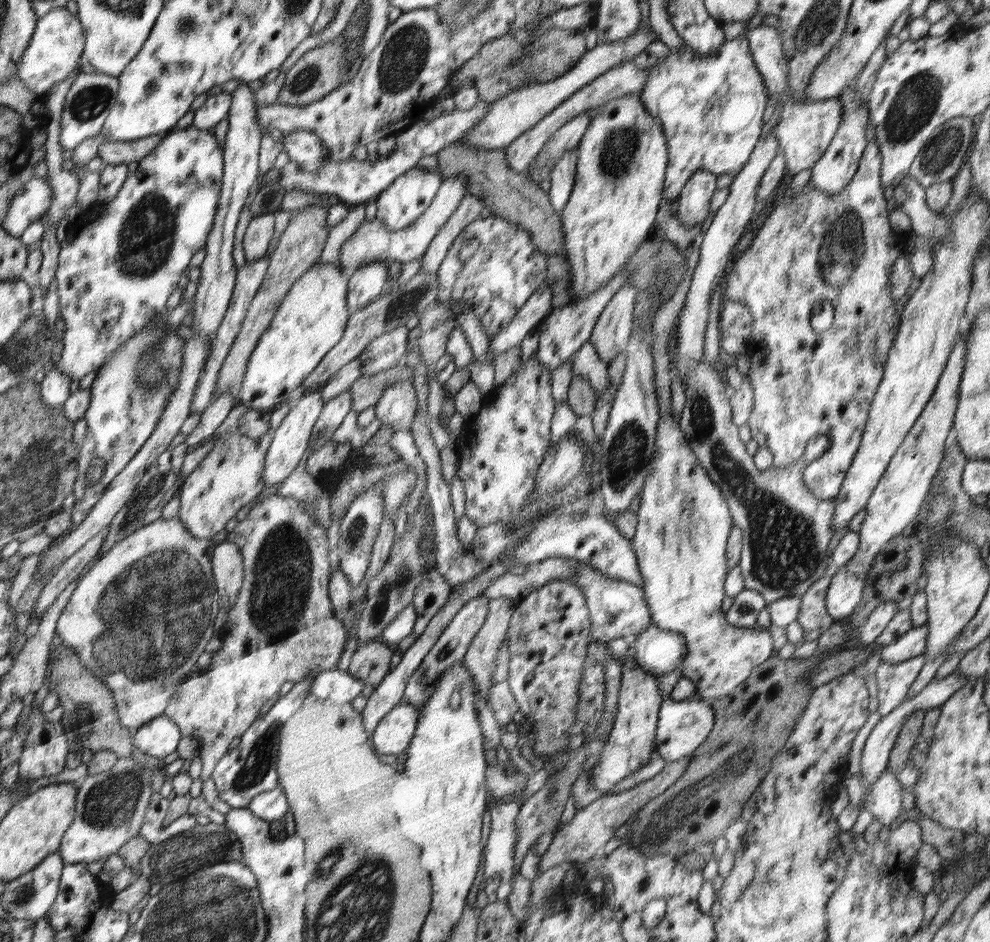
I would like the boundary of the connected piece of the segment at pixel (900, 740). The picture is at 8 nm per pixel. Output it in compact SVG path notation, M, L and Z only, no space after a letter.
M921 709L910 715L908 720L906 720L906 723L902 726L900 733L897 734L894 748L891 750L888 763L889 770L893 770L897 773L906 766L909 752L914 746L916 737L922 730L925 716L926 712Z

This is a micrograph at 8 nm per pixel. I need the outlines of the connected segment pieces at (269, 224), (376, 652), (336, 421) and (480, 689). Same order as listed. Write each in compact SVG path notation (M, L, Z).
M271 213L249 222L243 239L243 250L248 263L265 256L274 236L274 219L275 215Z
M377 638L356 648L346 672L362 681L361 695L370 697L375 692L376 686L389 675L394 651L394 647Z
M346 390L323 404L308 443L312 453L318 452L318 450L329 445L331 436L336 432L344 417L350 412L352 401L351 392Z
M500 597L489 600L485 621L463 659L464 667L474 677L478 696L486 702L490 696L490 680L496 672L496 658L507 636L509 620L514 611L513 599Z

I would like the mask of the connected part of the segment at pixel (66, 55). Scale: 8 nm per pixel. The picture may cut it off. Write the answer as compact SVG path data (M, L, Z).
M65 7L52 9L44 17L39 18L33 38L19 60L18 78L37 95L44 95L55 84L69 78L79 66L85 45L85 32L77 15Z

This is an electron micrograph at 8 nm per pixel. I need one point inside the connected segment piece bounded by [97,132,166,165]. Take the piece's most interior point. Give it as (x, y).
(111, 152)

